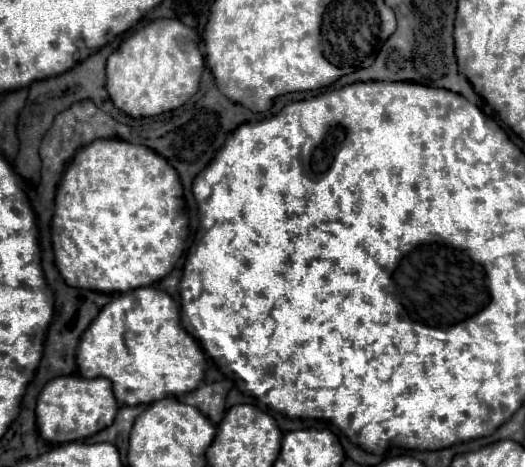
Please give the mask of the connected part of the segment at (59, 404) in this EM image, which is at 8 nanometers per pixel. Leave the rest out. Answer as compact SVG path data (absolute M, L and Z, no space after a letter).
M77 375L57 377L49 381L37 397L37 427L39 435L49 443L69 443L95 435L109 427L117 413L117 401L109 381L103 377L85 379Z

